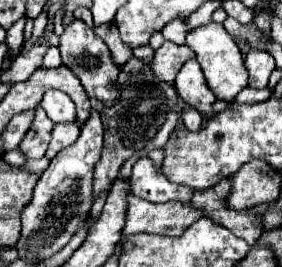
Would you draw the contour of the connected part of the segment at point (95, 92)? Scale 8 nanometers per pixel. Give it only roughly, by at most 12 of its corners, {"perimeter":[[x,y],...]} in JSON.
{"perimeter":[[81,19],[59,37],[62,63],[91,99],[117,101],[119,67]]}

